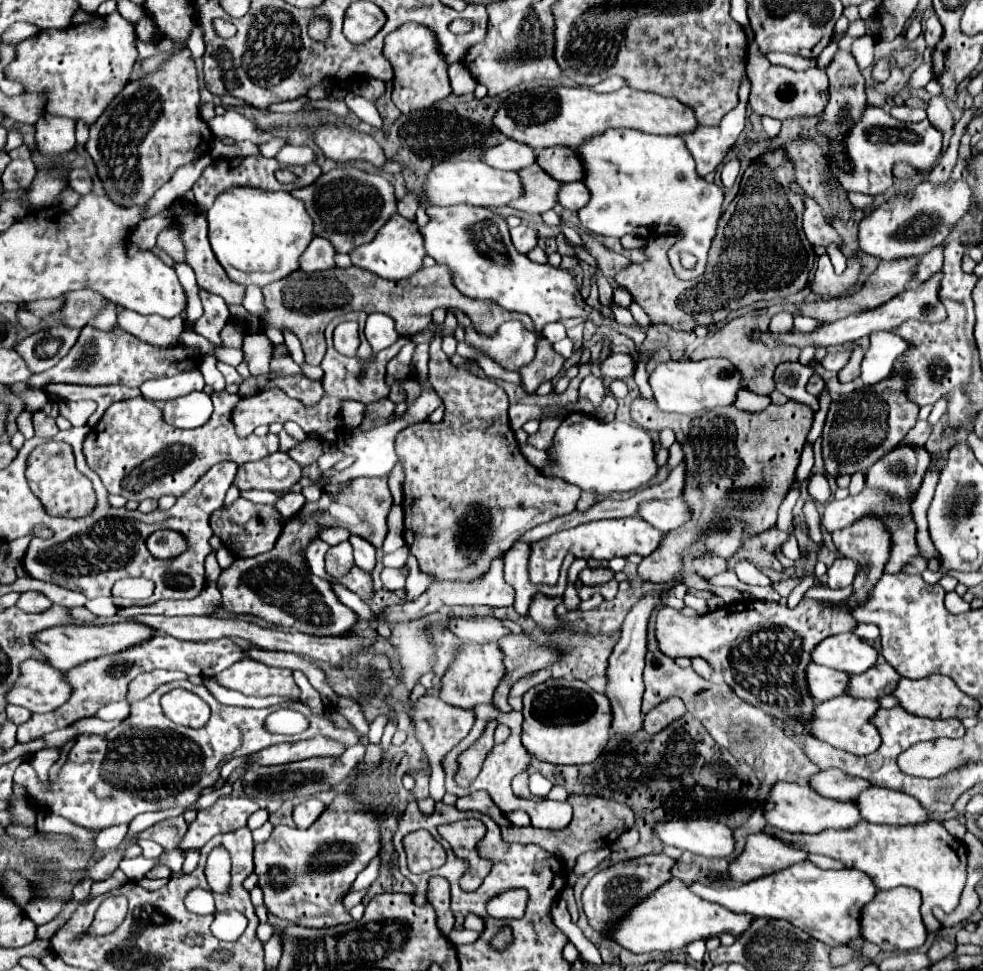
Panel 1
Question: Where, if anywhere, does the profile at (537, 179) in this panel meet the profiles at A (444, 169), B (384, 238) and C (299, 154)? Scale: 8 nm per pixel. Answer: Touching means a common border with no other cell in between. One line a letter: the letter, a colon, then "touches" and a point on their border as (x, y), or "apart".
A: touches (520, 186)
B: apart
C: apart

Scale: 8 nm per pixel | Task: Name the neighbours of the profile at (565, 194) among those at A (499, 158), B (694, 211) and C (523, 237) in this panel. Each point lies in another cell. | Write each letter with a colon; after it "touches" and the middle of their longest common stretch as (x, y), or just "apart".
A: apart
B: touches (588, 194)
C: apart

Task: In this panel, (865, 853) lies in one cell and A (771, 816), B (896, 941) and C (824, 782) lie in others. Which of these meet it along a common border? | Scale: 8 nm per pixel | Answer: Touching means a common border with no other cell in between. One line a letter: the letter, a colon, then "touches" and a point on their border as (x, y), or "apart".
A: touches (812, 833)
B: touches (921, 900)
C: apart

